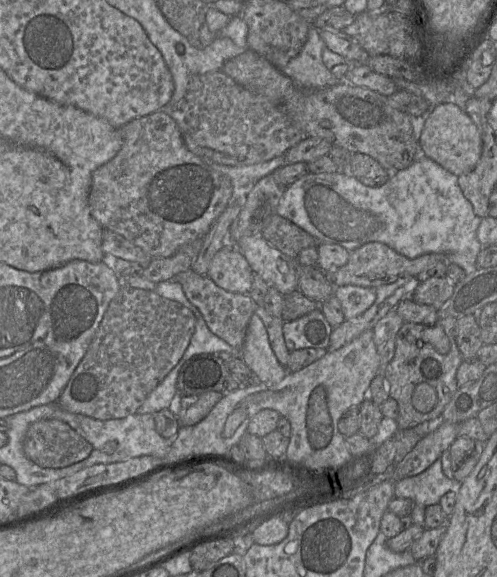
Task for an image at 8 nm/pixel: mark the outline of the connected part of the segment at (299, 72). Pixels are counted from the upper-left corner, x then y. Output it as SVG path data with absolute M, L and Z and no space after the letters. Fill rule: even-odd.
M311 25L301 51L280 70L305 89L319 89L338 84L342 80L337 79L322 61L324 47L319 30Z

